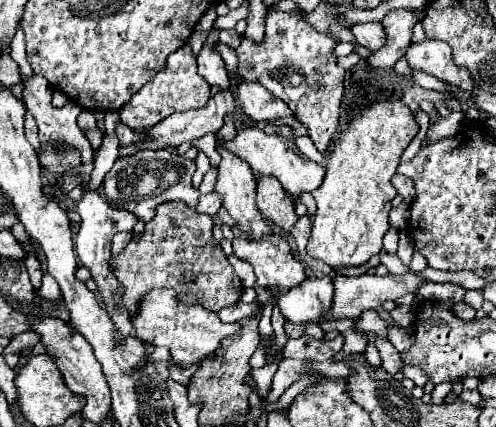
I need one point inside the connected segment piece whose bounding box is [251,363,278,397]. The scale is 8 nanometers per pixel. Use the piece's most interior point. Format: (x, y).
(263, 376)

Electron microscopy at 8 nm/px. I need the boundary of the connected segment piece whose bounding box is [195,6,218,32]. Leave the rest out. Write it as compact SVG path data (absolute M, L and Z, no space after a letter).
M213 6L213 8L209 8L203 18L201 18L201 20L195 26L195 30L209 32L217 17L218 15L216 14L215 7Z

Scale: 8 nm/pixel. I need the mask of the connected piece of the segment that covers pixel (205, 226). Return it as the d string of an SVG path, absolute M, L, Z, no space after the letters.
M165 202L157 206L155 216L145 224L139 238L129 244L111 262L117 280L123 286L123 308L129 316L137 314L141 298L153 288L173 288L183 304L199 304L209 312L239 302L243 284L227 262L219 242L213 238L213 218L185 206L185 202Z

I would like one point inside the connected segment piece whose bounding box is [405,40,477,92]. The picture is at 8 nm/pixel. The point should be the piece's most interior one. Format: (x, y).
(436, 58)

